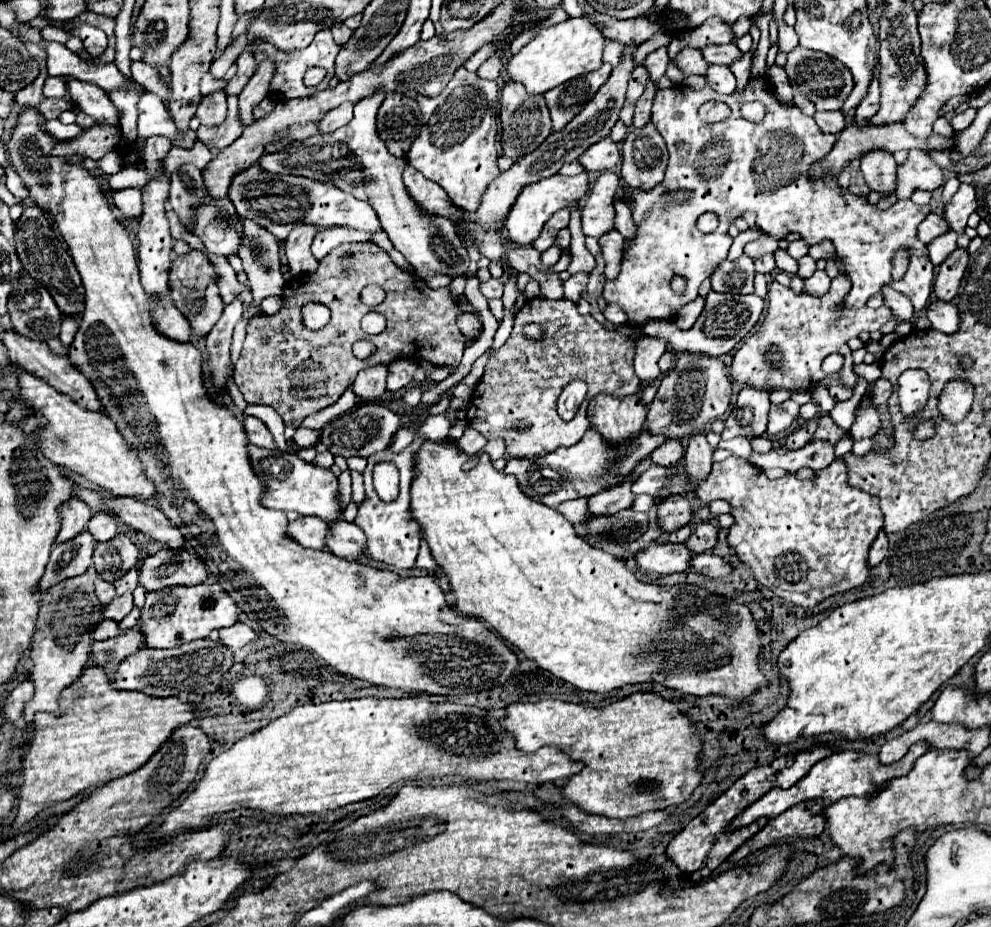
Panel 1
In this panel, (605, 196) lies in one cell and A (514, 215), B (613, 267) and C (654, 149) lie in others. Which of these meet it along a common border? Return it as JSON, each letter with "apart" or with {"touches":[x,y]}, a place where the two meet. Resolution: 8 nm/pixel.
{"A":{"touches":[588,189]},"B":{"touches":[605,232]},"C":{"touches":[620,177]}}

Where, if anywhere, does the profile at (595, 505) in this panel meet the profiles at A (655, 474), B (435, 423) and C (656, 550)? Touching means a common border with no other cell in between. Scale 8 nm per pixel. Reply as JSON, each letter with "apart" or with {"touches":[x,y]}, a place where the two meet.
{"A":{"touches":[637,478]},"B":"apart","C":"apart"}

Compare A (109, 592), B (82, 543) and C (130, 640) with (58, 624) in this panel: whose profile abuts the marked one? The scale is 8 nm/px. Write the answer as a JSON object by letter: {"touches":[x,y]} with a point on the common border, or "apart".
{"A":{"touches":[98,600]},"B":{"touches":[61,581]},"C":{"touches":[90,652]}}

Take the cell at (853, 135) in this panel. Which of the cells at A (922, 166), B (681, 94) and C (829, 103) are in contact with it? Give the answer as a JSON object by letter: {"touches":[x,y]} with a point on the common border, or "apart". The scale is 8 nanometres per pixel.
{"A":{"touches":[916,148]},"B":{"touches":[820,159]},"C":"apart"}

